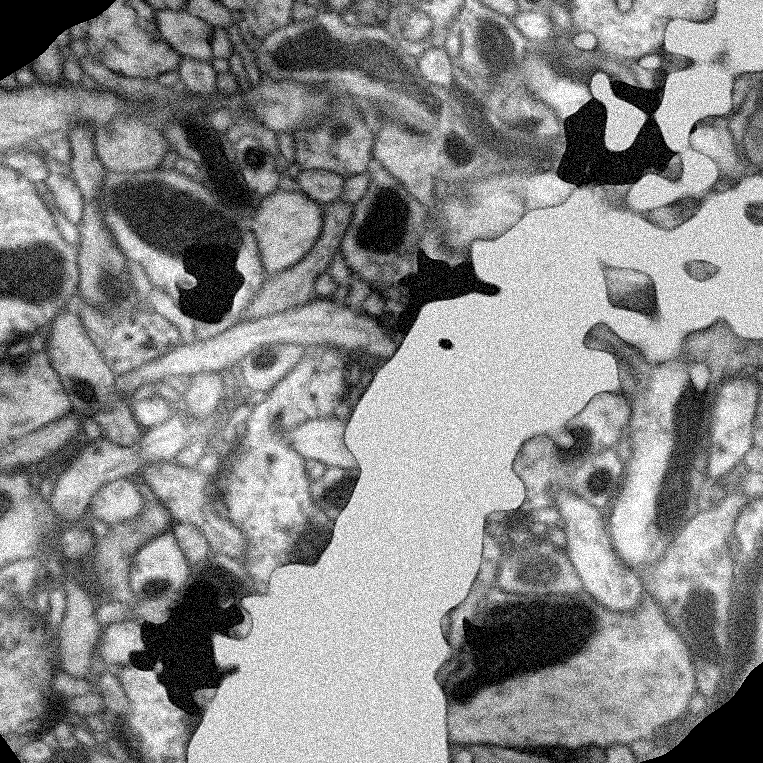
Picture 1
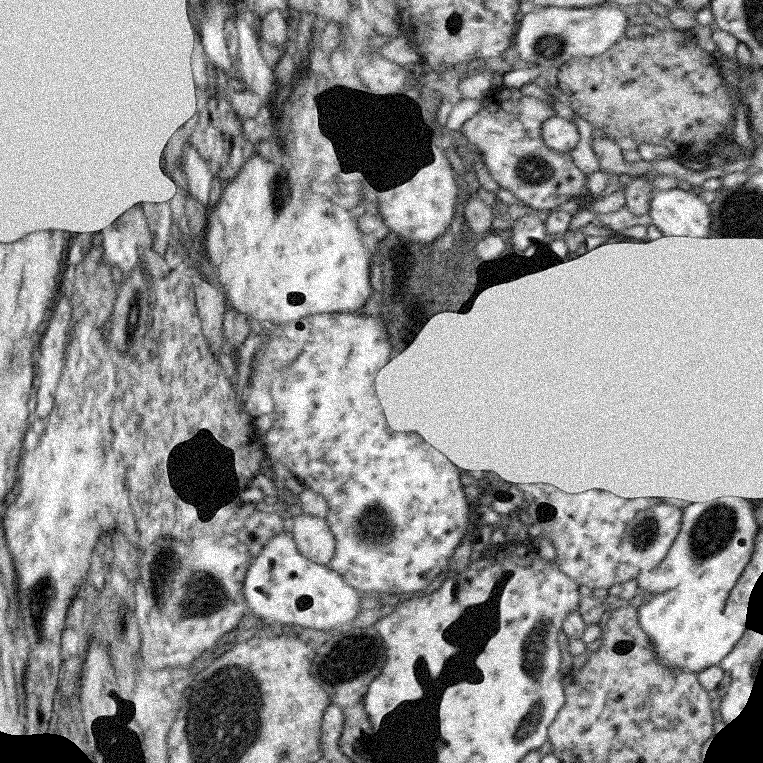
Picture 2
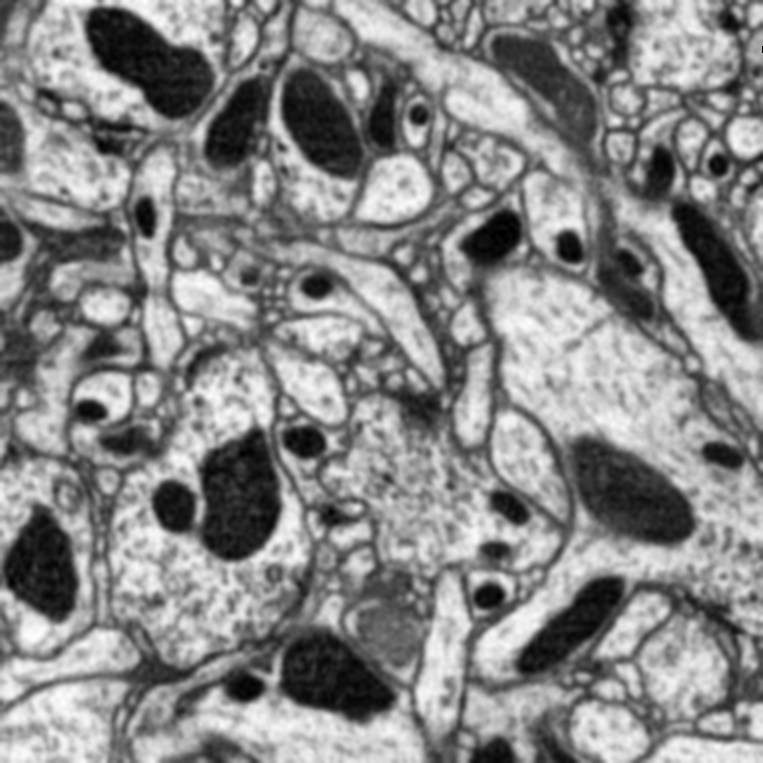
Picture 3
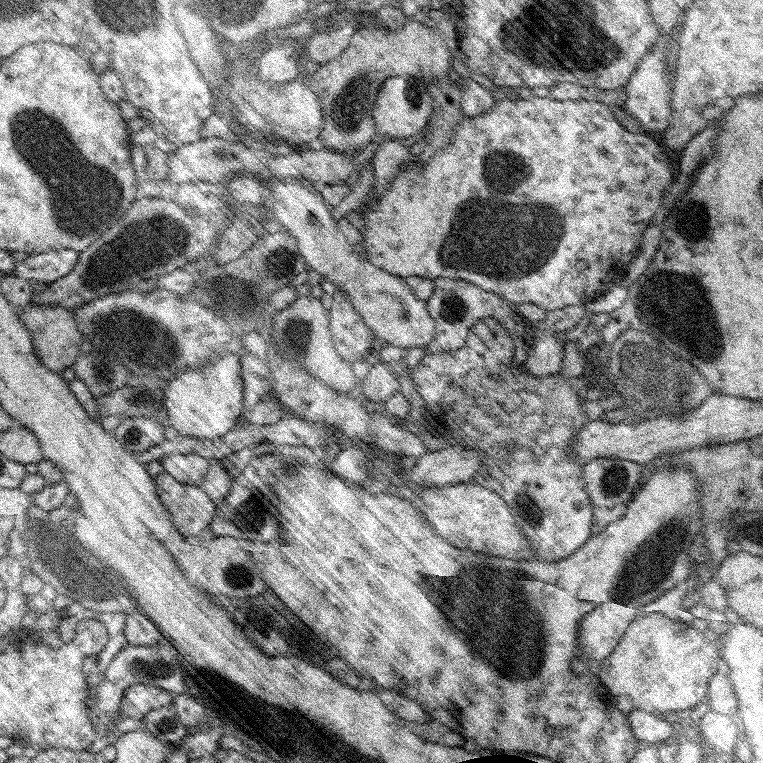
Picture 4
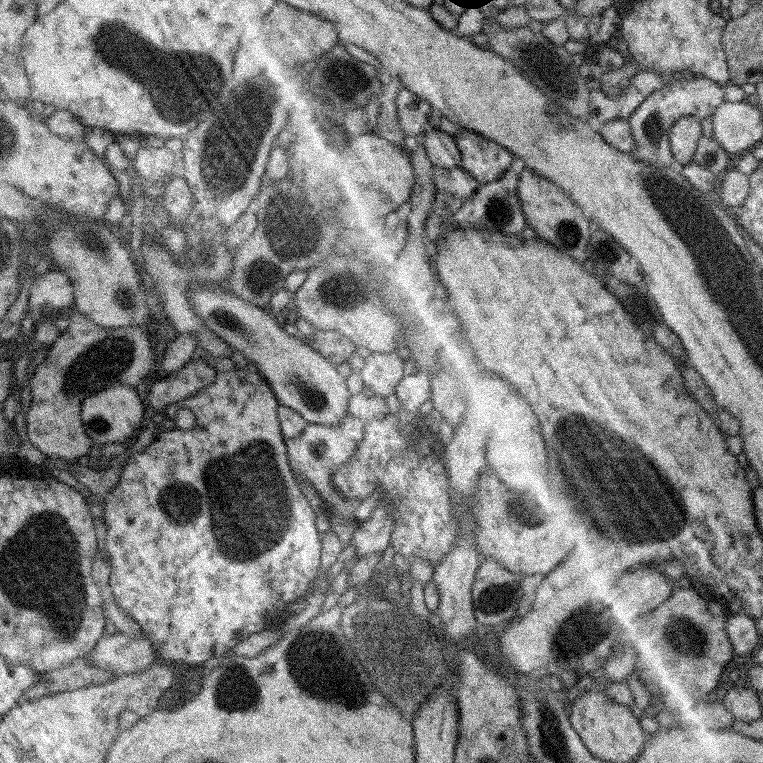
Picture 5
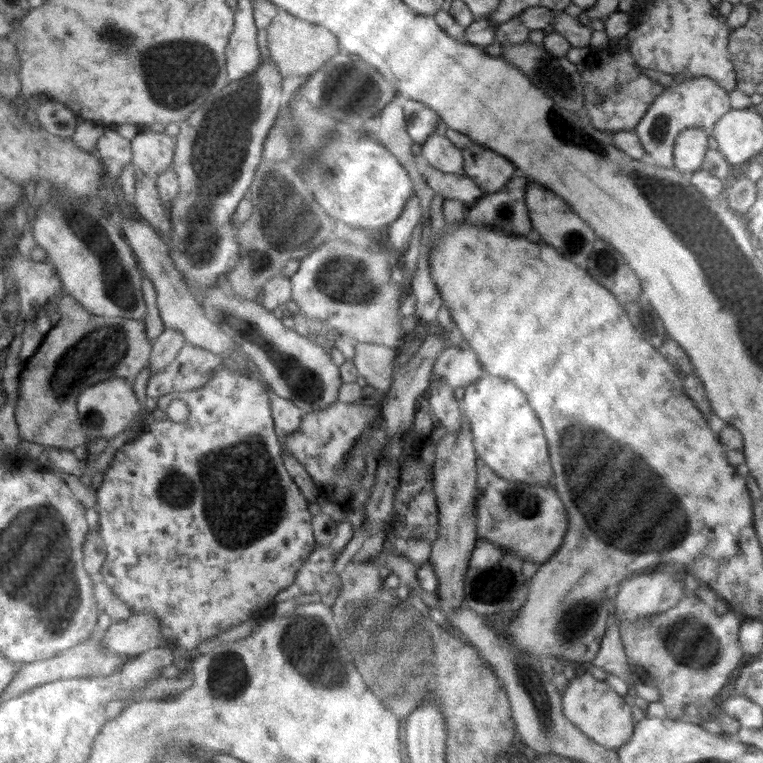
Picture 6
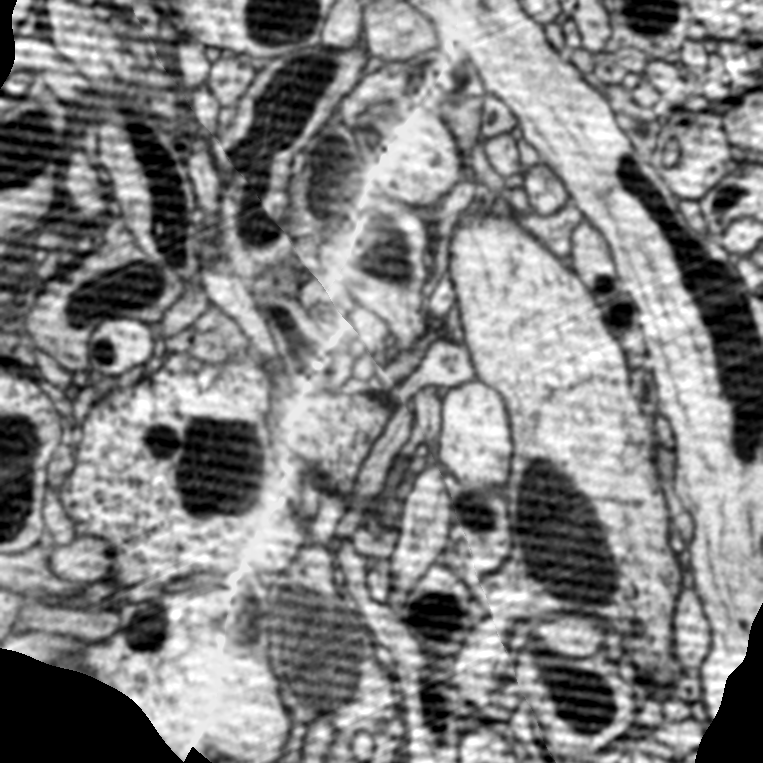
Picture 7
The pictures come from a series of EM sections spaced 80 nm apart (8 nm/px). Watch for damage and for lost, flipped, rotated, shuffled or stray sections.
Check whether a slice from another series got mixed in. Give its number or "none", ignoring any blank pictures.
2

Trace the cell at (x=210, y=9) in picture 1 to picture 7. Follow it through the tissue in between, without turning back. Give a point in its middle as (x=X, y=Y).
(x=590, y=17)

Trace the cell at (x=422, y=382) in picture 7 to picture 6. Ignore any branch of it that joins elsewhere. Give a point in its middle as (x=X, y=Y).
(x=459, y=367)

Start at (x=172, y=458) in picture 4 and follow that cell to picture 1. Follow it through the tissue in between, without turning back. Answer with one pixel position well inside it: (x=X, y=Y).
(x=324, y=188)

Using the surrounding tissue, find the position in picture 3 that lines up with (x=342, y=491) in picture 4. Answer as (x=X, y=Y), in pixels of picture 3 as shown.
(x=484, y=320)

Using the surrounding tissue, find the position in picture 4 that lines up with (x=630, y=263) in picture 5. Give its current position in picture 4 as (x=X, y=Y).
(x=268, y=638)

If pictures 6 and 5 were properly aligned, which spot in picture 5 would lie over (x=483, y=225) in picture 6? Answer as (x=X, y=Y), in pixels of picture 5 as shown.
(x=477, y=216)

